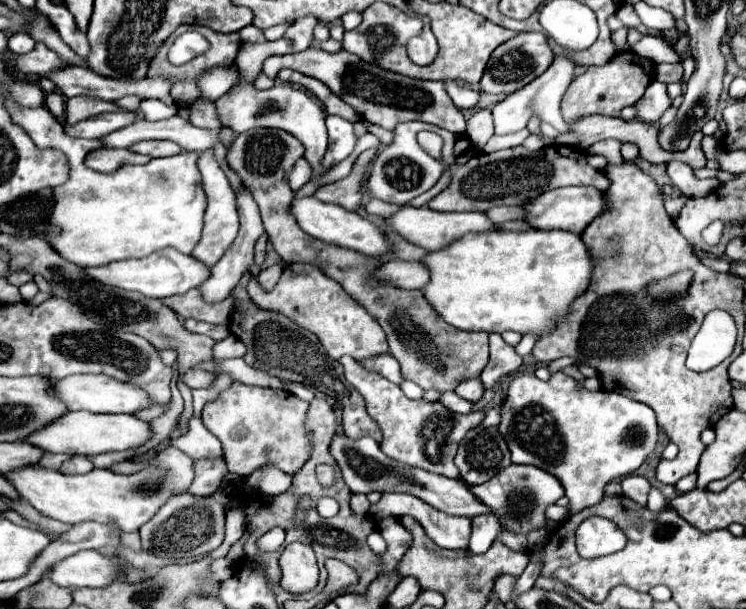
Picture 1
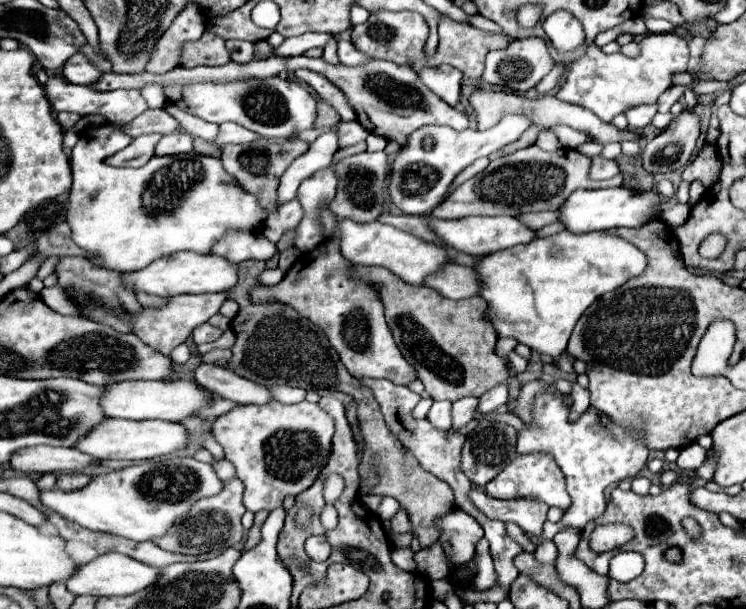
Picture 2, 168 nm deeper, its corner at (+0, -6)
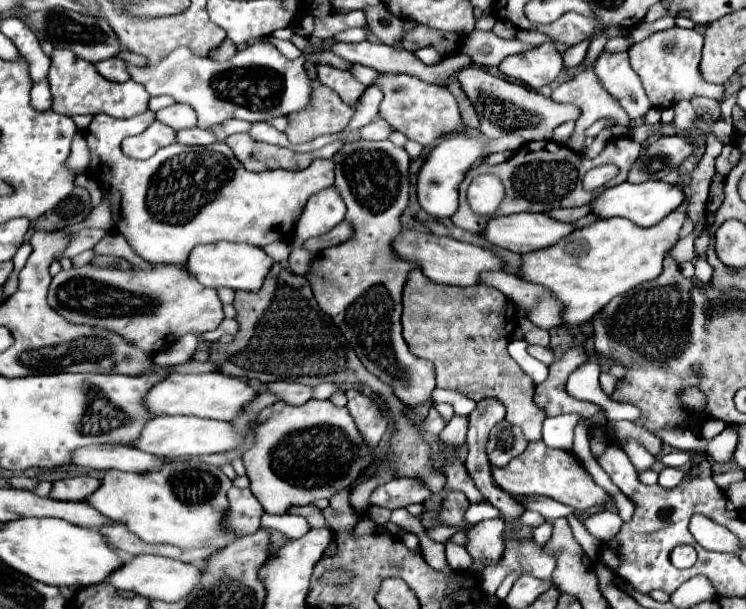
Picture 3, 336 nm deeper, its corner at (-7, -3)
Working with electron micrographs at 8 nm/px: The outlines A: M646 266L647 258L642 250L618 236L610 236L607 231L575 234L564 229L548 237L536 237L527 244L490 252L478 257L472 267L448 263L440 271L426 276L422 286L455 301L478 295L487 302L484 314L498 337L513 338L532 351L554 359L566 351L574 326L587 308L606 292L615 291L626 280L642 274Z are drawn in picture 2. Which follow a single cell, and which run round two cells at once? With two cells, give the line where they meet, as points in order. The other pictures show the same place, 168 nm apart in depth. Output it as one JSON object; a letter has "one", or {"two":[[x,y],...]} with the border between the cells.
{"A":{"two":[[472,266],[477,277],[478,294]]}}

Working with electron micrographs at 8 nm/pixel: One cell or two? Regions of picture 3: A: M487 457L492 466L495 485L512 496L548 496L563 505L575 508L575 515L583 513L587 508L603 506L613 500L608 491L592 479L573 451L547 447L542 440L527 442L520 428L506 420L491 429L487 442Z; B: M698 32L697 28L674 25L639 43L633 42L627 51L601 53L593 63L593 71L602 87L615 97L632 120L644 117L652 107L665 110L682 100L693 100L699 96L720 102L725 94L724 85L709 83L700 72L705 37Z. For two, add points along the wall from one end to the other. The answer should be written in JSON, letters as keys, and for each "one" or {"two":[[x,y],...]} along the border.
{"A":{"two":[[528,442],[522,452],[514,456],[503,466],[492,467]]},"B":{"two":[[627,51],[628,62],[640,79],[645,95],[652,106]]}}

